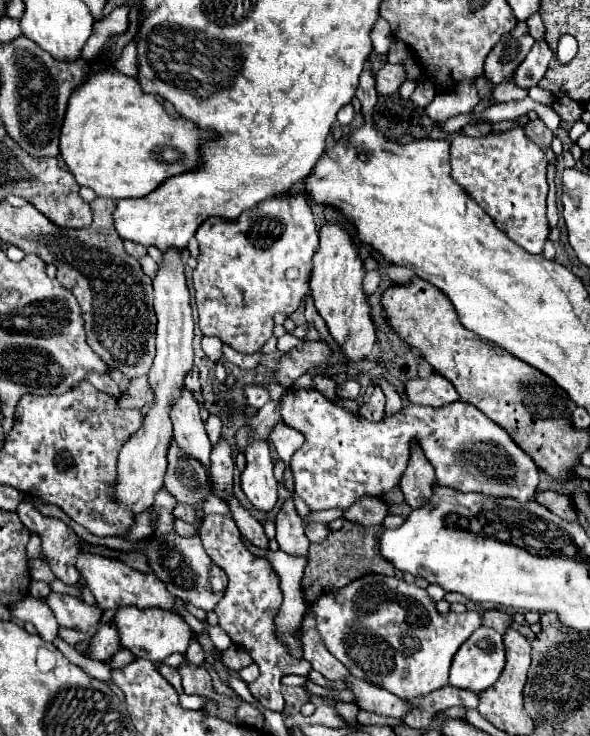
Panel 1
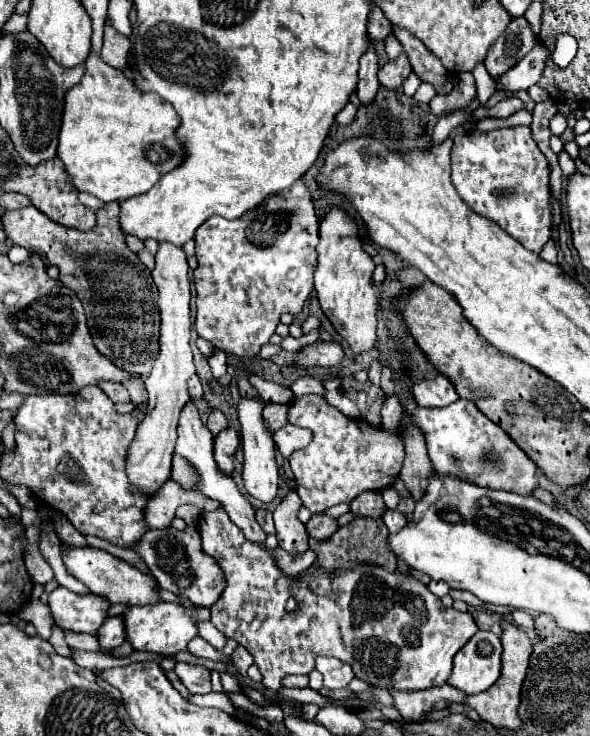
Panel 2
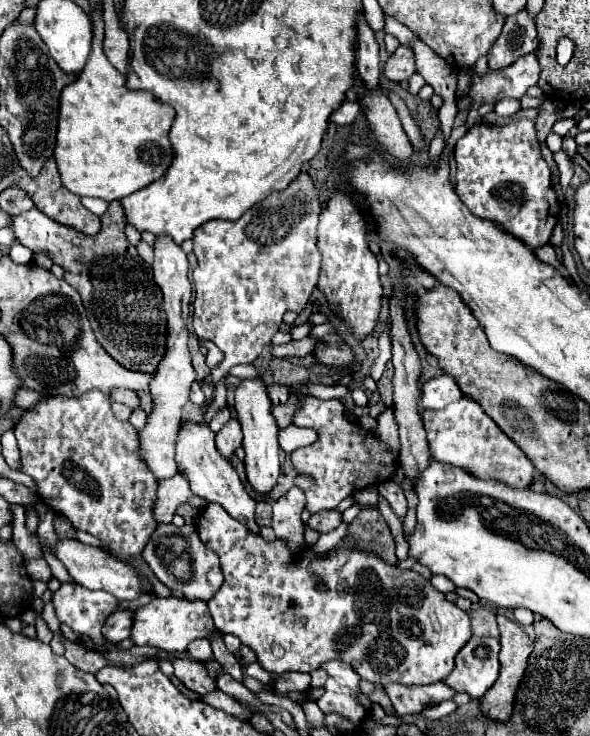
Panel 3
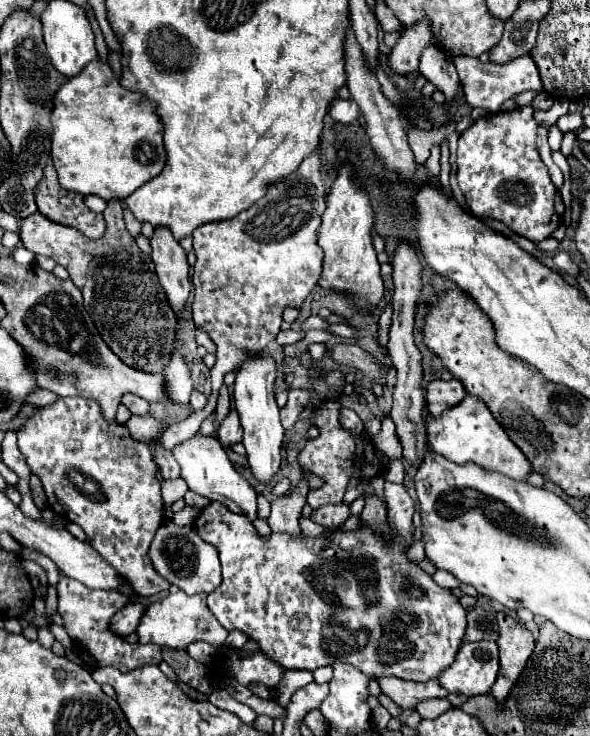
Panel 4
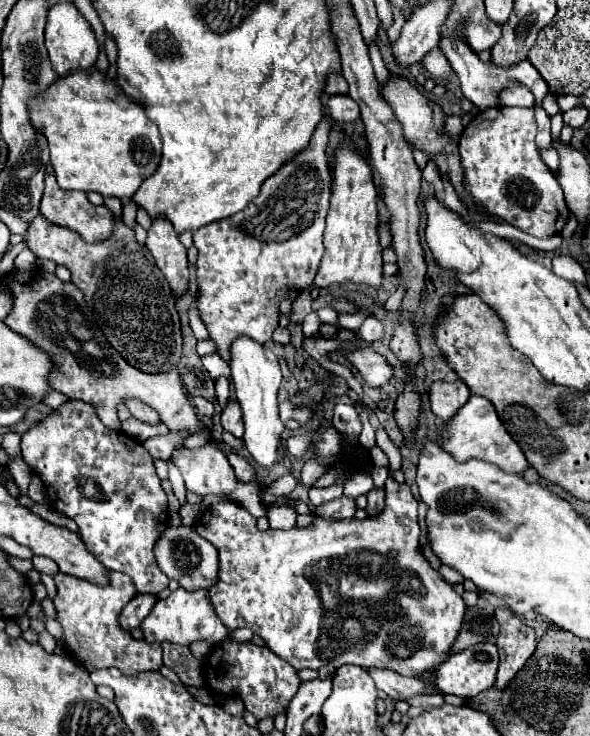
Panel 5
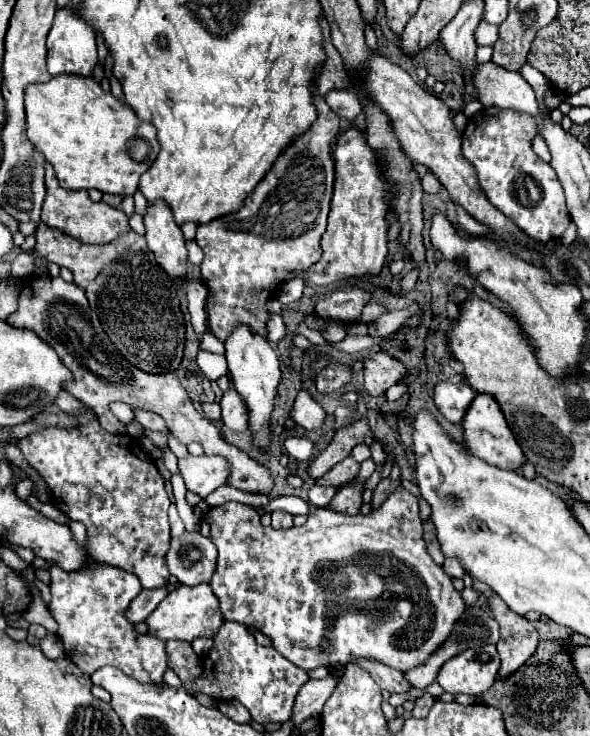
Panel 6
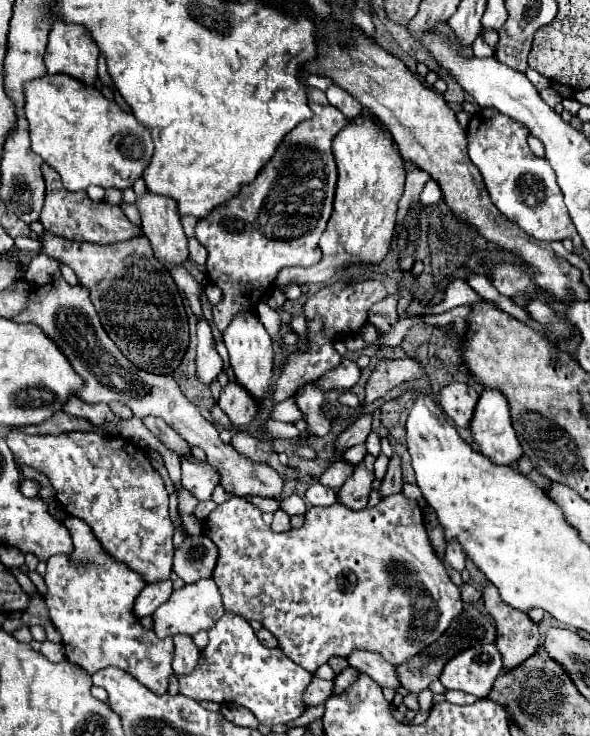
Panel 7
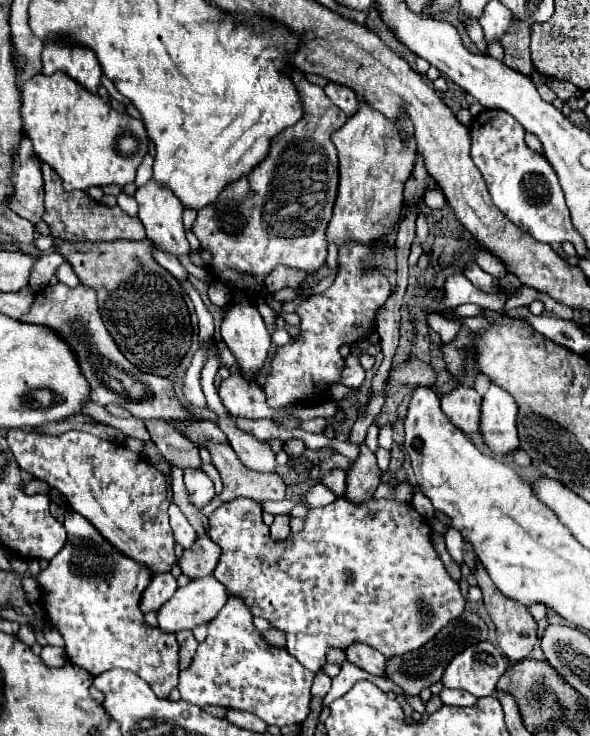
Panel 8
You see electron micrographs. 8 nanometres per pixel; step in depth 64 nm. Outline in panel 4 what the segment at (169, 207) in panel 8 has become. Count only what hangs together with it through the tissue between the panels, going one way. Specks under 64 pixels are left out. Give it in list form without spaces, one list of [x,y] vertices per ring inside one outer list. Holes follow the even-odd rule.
[[[154,228],[150,246],[160,284],[164,286],[168,302],[178,316],[190,294],[190,266],[186,252],[172,232],[168,232],[168,228]]]

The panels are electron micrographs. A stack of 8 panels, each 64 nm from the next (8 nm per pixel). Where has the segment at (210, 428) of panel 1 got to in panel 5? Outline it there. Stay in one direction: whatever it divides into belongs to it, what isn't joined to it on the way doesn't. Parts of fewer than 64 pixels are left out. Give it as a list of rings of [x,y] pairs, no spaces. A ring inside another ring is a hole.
[[[220,376],[218,380],[216,380],[216,396],[218,396],[218,404],[224,408],[224,402],[228,400],[228,378],[224,378],[224,376]]]

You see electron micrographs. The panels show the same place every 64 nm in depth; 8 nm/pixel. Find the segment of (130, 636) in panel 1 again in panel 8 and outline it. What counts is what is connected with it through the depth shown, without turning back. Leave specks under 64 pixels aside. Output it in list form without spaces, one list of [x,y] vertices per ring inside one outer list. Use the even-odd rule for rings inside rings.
[[[214,576],[190,580],[158,610],[158,626],[164,632],[178,632],[184,628],[192,630],[196,624],[208,624],[226,600],[228,592]]]

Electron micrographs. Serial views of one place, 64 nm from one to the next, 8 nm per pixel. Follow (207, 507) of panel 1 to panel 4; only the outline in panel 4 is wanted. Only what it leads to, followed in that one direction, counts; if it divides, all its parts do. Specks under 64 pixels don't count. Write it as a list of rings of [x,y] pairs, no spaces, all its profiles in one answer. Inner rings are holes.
[[[178,478],[178,480],[160,480],[160,484],[162,484],[164,504],[166,504],[166,518],[172,518],[170,504],[186,494],[186,482],[182,478]]]

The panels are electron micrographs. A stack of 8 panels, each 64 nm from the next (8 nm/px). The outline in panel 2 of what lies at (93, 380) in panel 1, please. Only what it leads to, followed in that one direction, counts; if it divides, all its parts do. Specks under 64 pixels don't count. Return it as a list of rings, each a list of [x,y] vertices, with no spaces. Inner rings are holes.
[[[100,382],[98,384],[106,394],[108,394],[108,398],[114,402],[114,404],[128,404],[130,402],[130,394],[128,394],[128,390],[122,386],[122,384],[116,384],[116,382]]]

